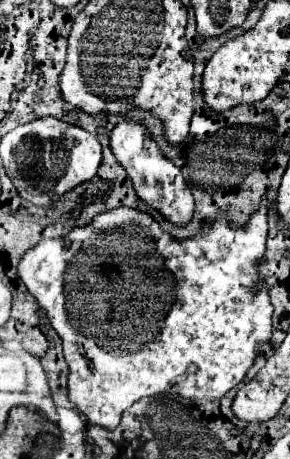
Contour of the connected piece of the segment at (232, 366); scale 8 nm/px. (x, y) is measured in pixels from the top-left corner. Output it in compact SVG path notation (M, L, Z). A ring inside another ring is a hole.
M263 197L261 205L249 215L247 223L241 227L233 227L227 221L227 211L221 211L215 221L203 223L201 233L189 239L175 239L165 229L161 229L159 221L155 221L149 213L121 205L119 209L109 209L109 211L99 213L95 221L79 229L73 229L67 237L39 241L35 247L31 247L23 255L17 267L17 275L25 283L27 291L37 299L49 323L53 325L53 329L63 341L63 353L69 365L69 399L75 403L79 413L83 413L89 419L91 425L113 431L119 425L121 413L125 409L129 409L141 397L151 397L159 393L177 393L189 401L201 401L201 399L219 401L229 389L233 389L245 377L247 369L253 365L253 359L259 353L259 345L269 343L271 339L273 305L269 299L269 289L267 285L257 289L259 261L265 257L265 243L267 243L267 213L269 213L267 205L269 201L267 197Z

